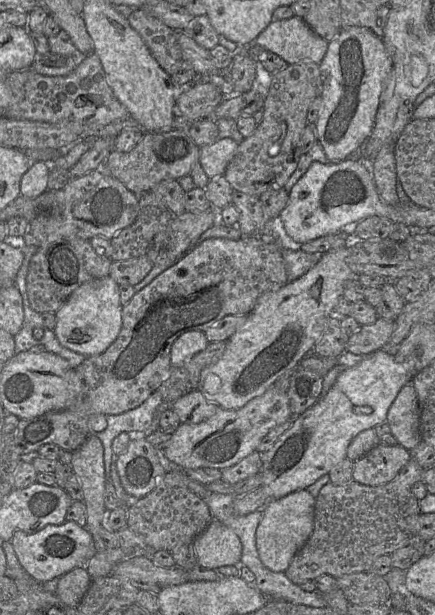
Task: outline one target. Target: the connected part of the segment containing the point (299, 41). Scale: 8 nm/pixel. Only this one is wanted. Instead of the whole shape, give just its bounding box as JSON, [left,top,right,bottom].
[255,16,328,64]

